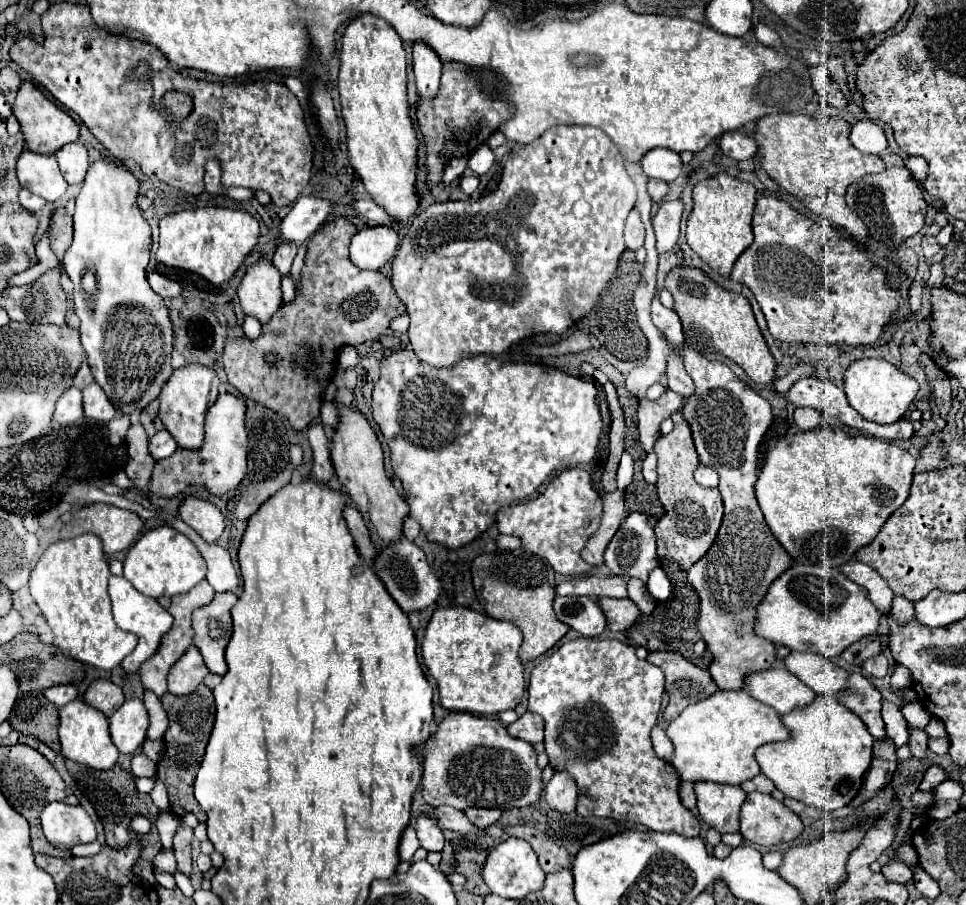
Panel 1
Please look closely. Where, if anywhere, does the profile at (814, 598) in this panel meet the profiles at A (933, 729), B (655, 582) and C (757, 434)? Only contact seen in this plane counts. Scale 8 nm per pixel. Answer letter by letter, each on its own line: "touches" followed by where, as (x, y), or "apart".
A: apart
B: apart
C: touches (761, 602)

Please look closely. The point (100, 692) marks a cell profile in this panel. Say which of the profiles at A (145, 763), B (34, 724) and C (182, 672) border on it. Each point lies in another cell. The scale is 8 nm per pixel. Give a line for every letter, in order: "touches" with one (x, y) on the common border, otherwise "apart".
A: apart
B: apart
C: apart

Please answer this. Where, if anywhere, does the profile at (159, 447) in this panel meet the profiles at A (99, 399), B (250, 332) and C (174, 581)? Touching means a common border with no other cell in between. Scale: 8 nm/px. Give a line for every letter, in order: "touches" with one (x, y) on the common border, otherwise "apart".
A: apart
B: apart
C: apart

